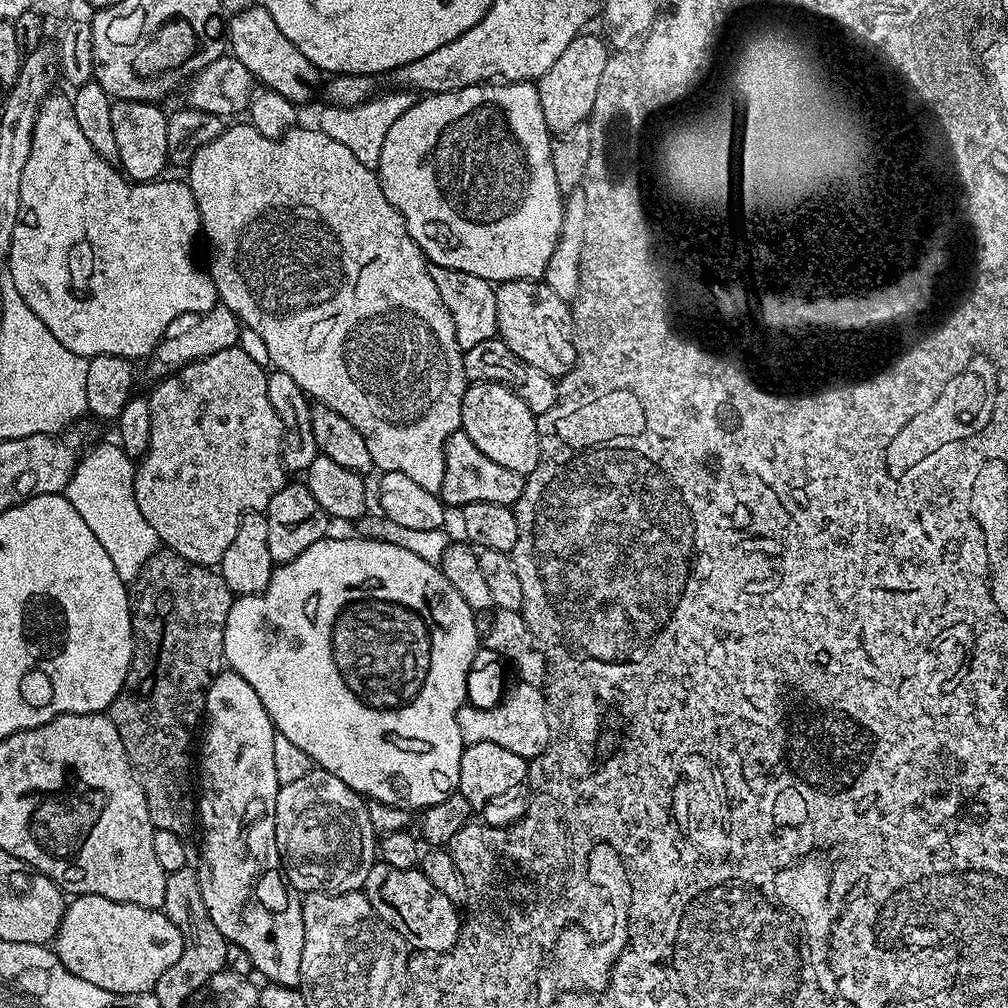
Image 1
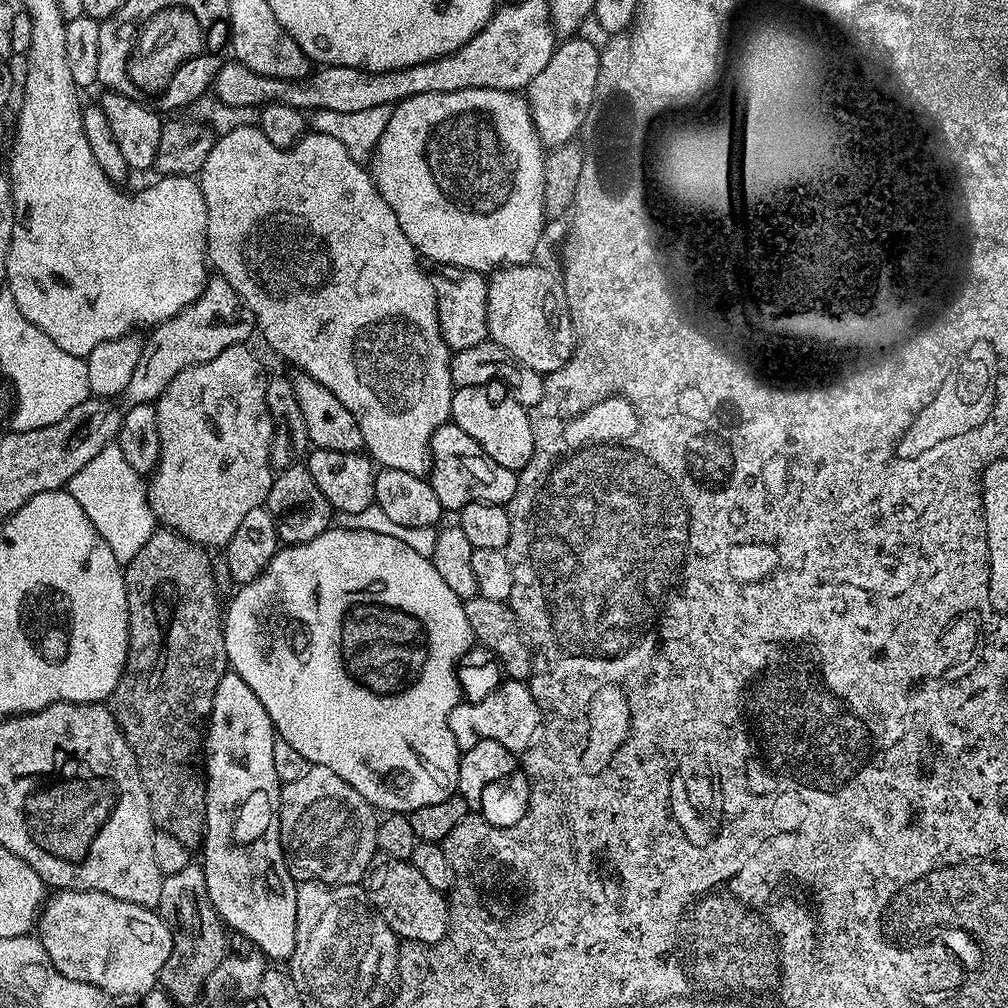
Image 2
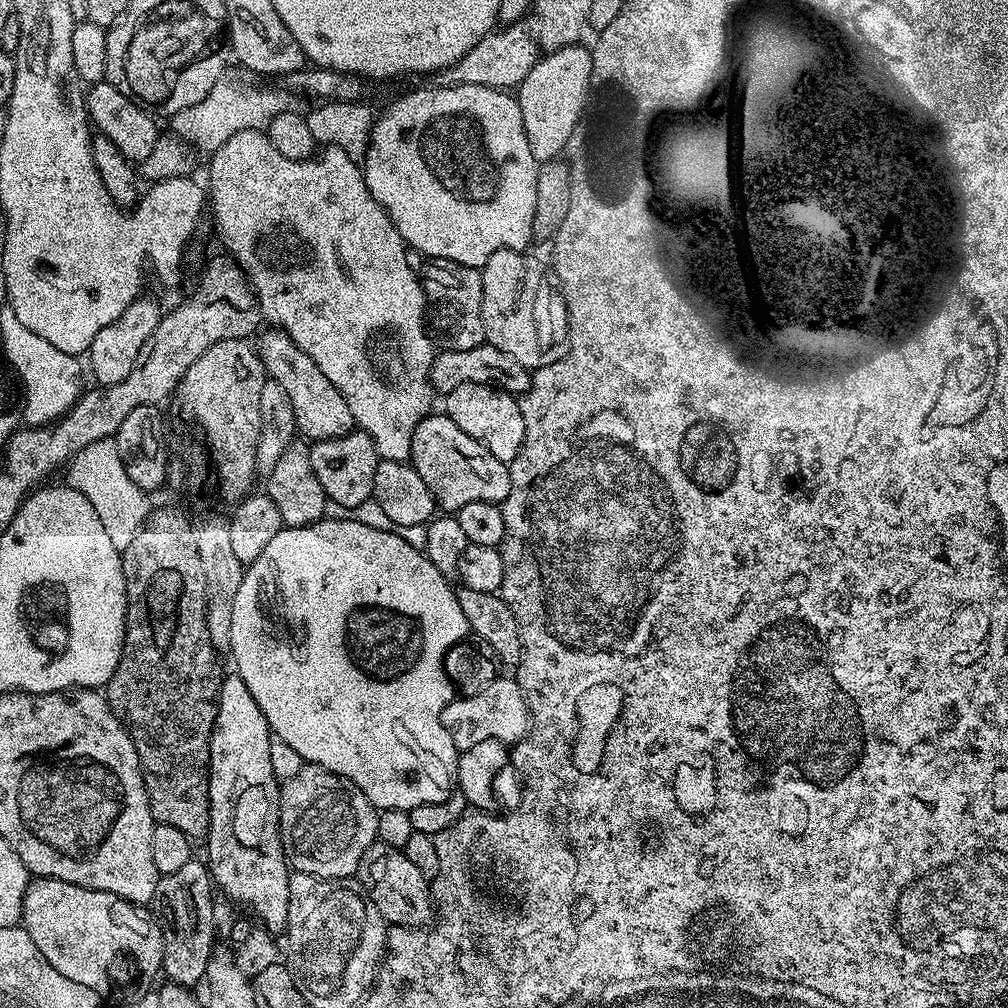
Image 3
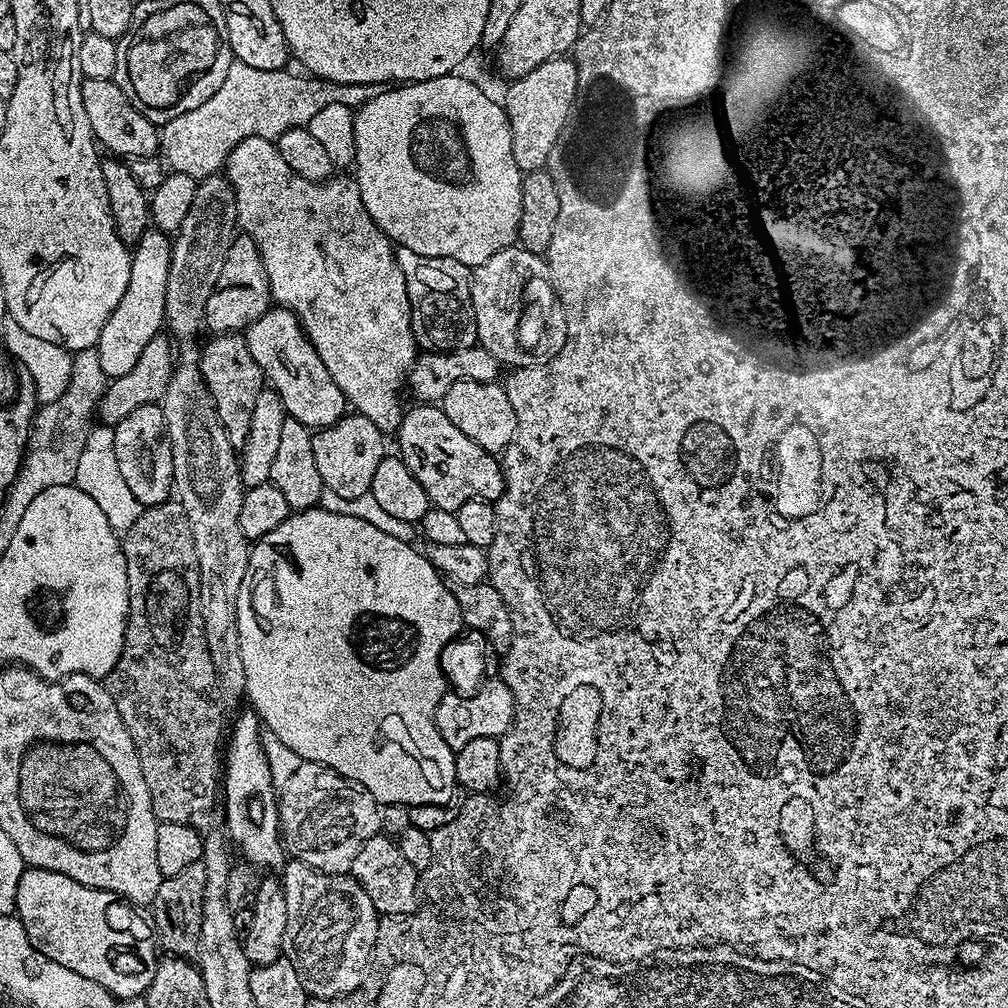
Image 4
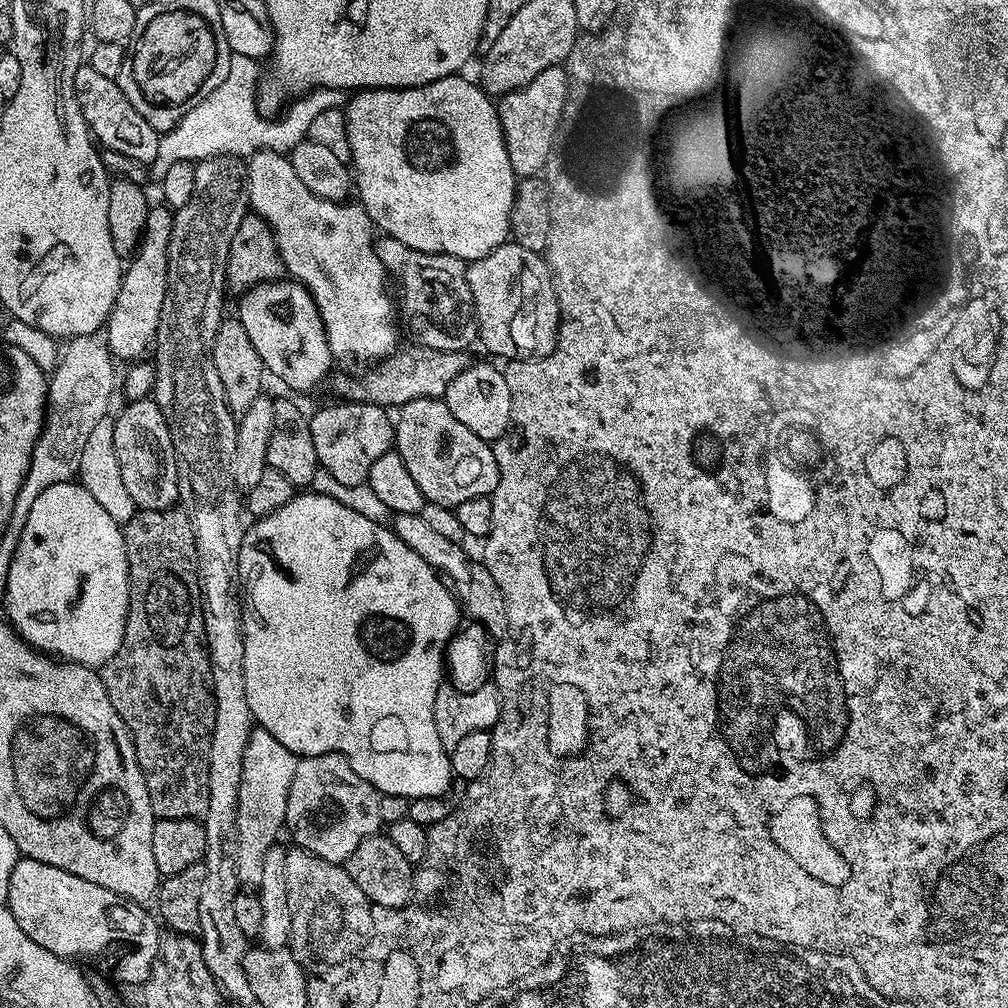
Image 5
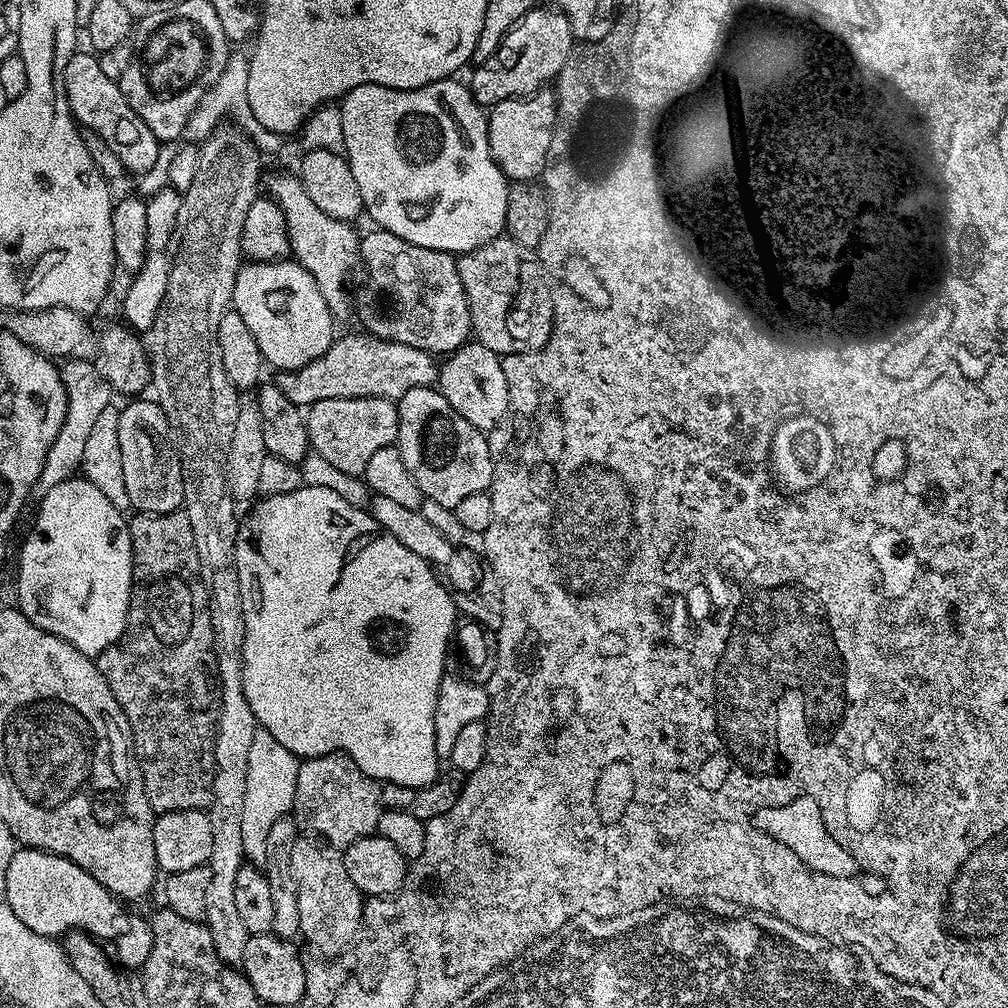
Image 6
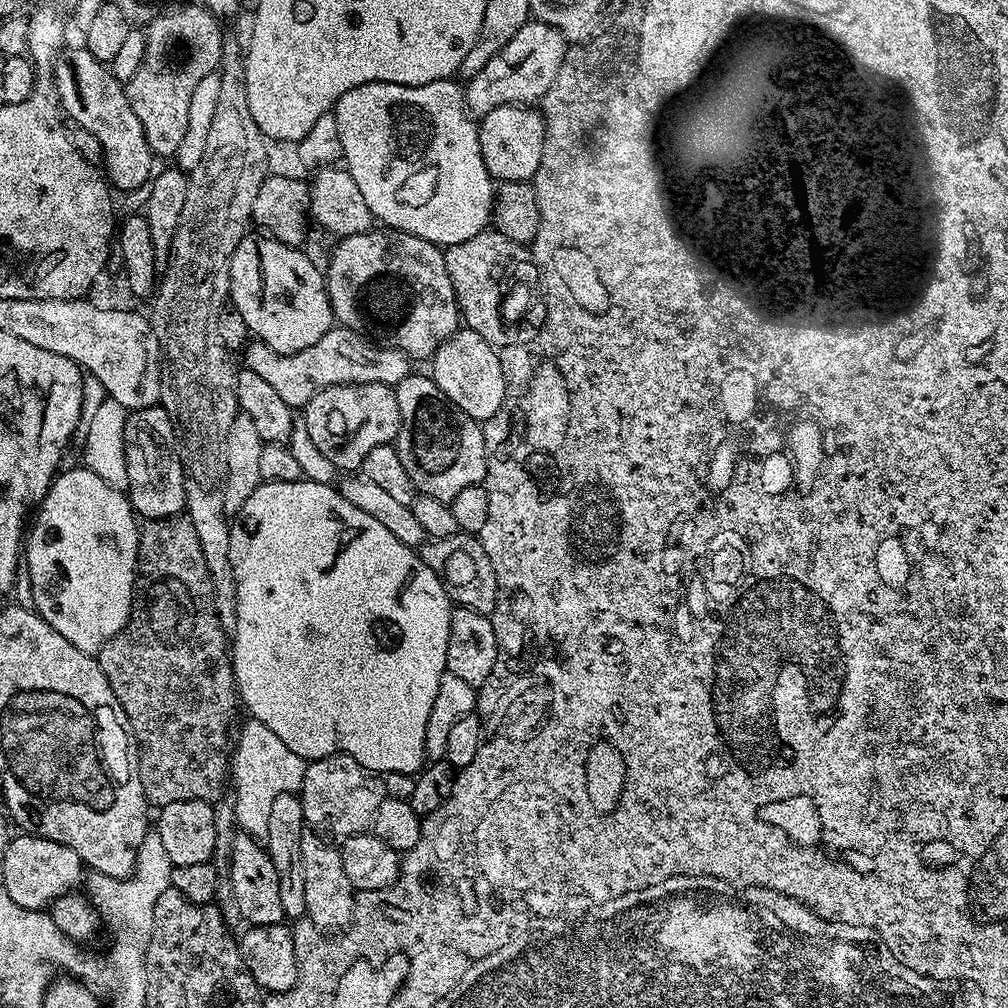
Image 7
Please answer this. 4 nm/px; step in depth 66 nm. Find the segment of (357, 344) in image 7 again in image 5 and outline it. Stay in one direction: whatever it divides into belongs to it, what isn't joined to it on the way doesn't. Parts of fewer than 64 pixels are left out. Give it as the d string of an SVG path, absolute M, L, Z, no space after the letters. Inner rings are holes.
M411 346L403 352L397 350L383 365L381 372L368 372L365 376L336 376L331 377L332 388L337 397L358 404L376 404L379 408L387 409L388 404L399 406L406 402L414 402L418 398L439 400L450 386L450 382L462 374L470 363L469 353L451 352L450 350L430 350L423 346Z

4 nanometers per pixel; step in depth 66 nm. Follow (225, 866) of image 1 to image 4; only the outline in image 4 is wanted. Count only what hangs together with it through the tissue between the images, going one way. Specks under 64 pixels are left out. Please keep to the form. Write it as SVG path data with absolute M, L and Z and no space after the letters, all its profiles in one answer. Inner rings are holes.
M245 710L233 724L231 721L226 747L222 752L223 827L231 847L235 851L237 848L249 860L245 860L249 865L257 869L276 870L285 863L286 853L280 835L278 788L272 783L270 768L266 766L266 756L260 741L261 731L260 718L251 710Z

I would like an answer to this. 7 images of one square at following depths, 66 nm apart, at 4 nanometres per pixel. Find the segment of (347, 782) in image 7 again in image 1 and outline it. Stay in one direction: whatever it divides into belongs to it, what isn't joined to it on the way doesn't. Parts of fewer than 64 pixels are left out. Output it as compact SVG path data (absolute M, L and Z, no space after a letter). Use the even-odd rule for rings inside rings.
M314 766L302 778L280 785L276 799L276 841L285 881L300 894L361 891L370 870L378 863L378 834L370 822L365 797L325 768Z

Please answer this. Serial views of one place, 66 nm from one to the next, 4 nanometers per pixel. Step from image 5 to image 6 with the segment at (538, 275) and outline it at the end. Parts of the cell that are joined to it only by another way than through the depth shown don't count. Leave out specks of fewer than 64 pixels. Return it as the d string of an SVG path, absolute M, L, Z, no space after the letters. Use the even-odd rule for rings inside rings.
M497 238L472 252L463 253L456 265L470 306L472 332L479 344L501 358L543 348L552 333L552 321L540 320L536 303L549 299L550 288L533 249L511 238Z

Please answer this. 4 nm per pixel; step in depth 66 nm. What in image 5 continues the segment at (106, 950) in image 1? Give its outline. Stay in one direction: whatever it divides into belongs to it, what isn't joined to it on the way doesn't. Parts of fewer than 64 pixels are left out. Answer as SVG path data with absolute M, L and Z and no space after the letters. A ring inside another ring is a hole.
M27 858L17 859L14 870L10 874L6 908L12 912L18 926L22 926L22 934L26 934L26 938L38 942L42 950L50 950L52 954L65 958L96 956L120 940L121 948L116 952L116 965L113 966L112 972L124 984L143 985L148 979L150 970L154 966L154 958L160 949L161 925L153 913L152 917L147 912L144 904L123 900L118 894L114 894L114 890L106 890L106 886L94 886L94 882L86 882L86 878L78 878L78 874L58 870L58 866L48 866L46 862Z

